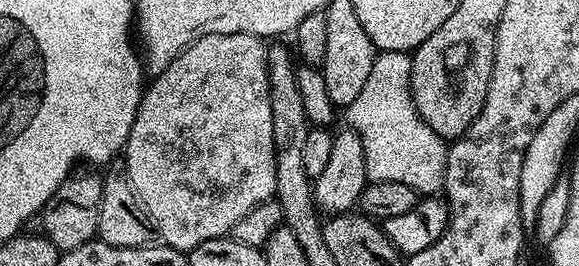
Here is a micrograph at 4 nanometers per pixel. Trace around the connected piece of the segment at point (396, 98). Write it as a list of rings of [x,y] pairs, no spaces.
[[[384,51],[376,54],[373,70],[353,105],[345,108],[346,126],[359,134],[361,145],[365,145],[365,169],[372,183],[377,181],[401,181],[420,196],[431,197],[443,190],[448,144],[417,113],[411,96],[411,55],[403,51]]]

